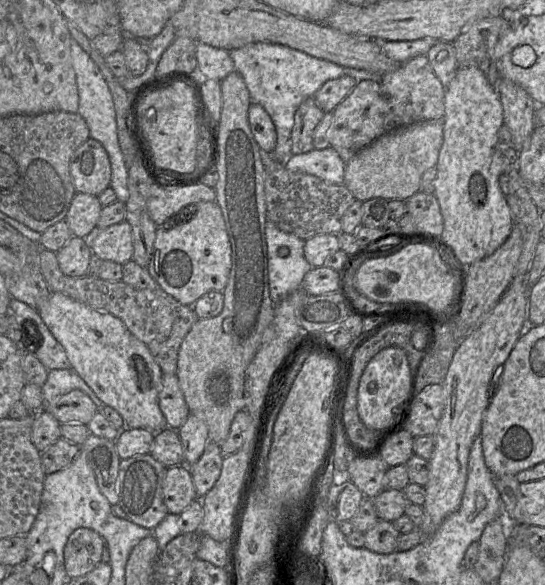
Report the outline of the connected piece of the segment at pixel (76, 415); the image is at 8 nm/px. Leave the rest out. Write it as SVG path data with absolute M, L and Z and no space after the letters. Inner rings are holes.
M79 389L53 398L44 409L60 423L82 423L87 425L98 411L88 395Z

